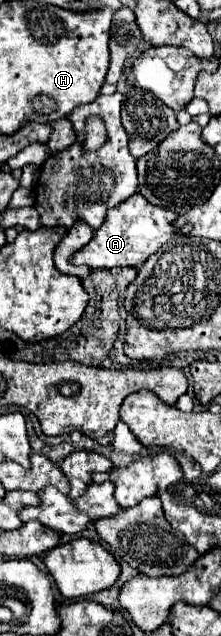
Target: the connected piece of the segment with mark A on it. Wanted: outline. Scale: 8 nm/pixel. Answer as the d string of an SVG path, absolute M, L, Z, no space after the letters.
M134 193L126 201L108 209L102 227L94 233L92 241L70 257L74 265L86 265L88 269L112 269L112 267L140 267L144 259L154 255L174 235L174 213L150 205L140 193Z

